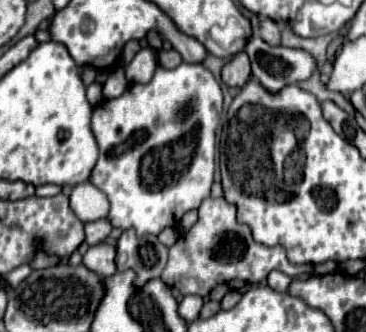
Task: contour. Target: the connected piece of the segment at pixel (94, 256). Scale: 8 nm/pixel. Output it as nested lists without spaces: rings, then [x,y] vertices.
[[[110,244],[90,246],[84,254],[84,266],[102,278],[112,276],[116,272],[116,248]]]

